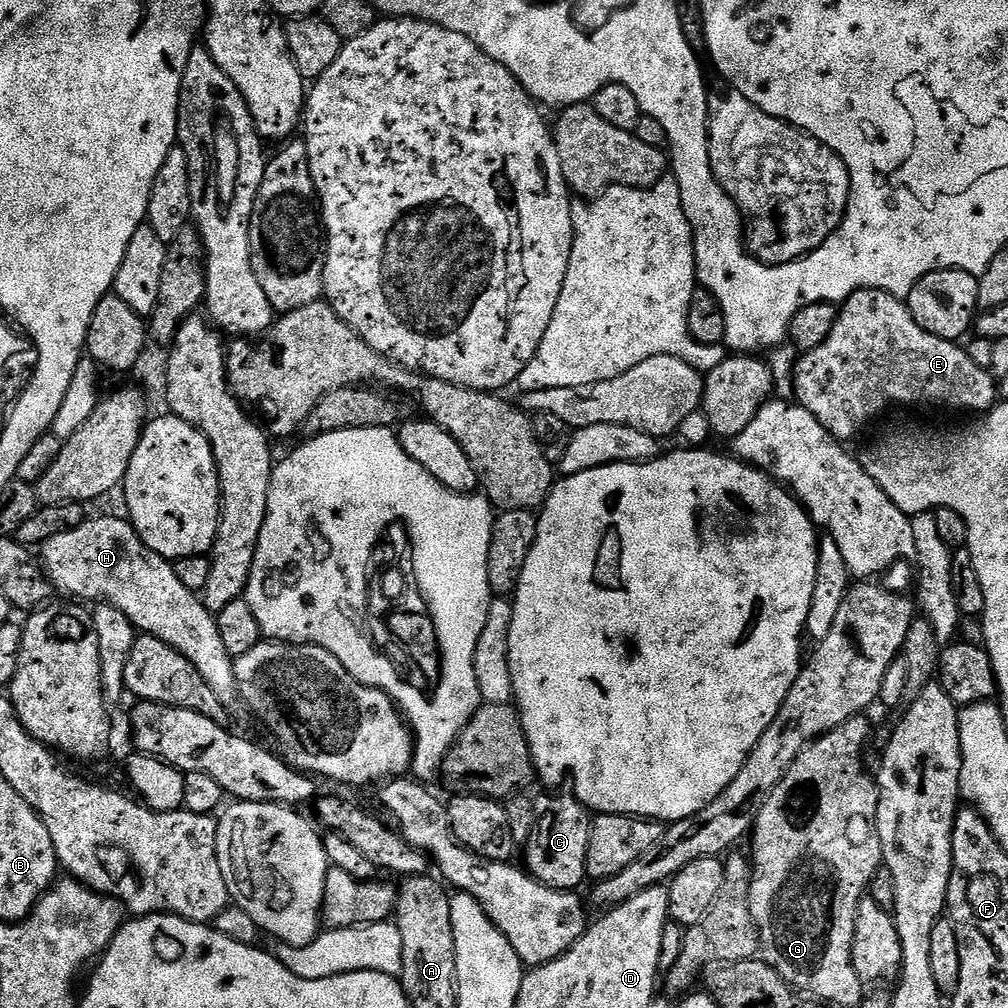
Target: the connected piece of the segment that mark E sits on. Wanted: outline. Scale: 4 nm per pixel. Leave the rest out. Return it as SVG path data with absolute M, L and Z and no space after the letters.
M863 288L839 305L834 330L830 330L830 338L826 338L826 342L822 342L822 346L818 346L818 350L805 352L797 359L796 400L806 410L810 410L810 414L814 414L814 418L818 418L818 422L822 422L824 429L835 440L848 442L848 439L859 428L866 427L875 416L880 416L887 408L896 408L899 404L904 408L916 408L919 404L925 404L928 408L949 408L952 412L976 412L975 414L991 412L998 403L998 380L989 369L975 365L967 347L961 346L955 340L943 340L934 334L926 334L926 330L922 330L922 326L918 326L918 322L914 322L914 314L910 314L907 303L901 297L891 296L877 288Z

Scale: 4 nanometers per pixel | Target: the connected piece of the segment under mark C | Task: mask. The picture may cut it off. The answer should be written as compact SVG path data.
M575 795L568 796L544 796L535 801L536 825L530 831L529 840L522 845L524 852L523 867L528 875L533 876L539 884L545 884L559 892L570 892L579 889L579 884L586 880L586 850L590 846L590 830L592 829L593 817L589 809L585 808Z

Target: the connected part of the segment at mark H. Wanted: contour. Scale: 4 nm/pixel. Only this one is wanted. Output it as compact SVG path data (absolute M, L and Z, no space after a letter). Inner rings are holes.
M114 517L85 519L82 526L71 528L47 540L42 546L42 552L44 574L52 581L57 593L65 592L68 596L77 596L80 599L77 601L80 602L92 600L91 602L113 604L118 610L122 610L122 614L126 614L126 618L130 618L130 622L141 633L174 646L174 650L190 658L198 674L206 678L210 690L218 694L218 702L222 702L225 708L232 710L235 709L235 704L241 703L240 691L236 685L236 661L226 650L222 634L218 634L215 615L197 593L182 586L175 567L164 556L159 556L144 545L132 523Z

